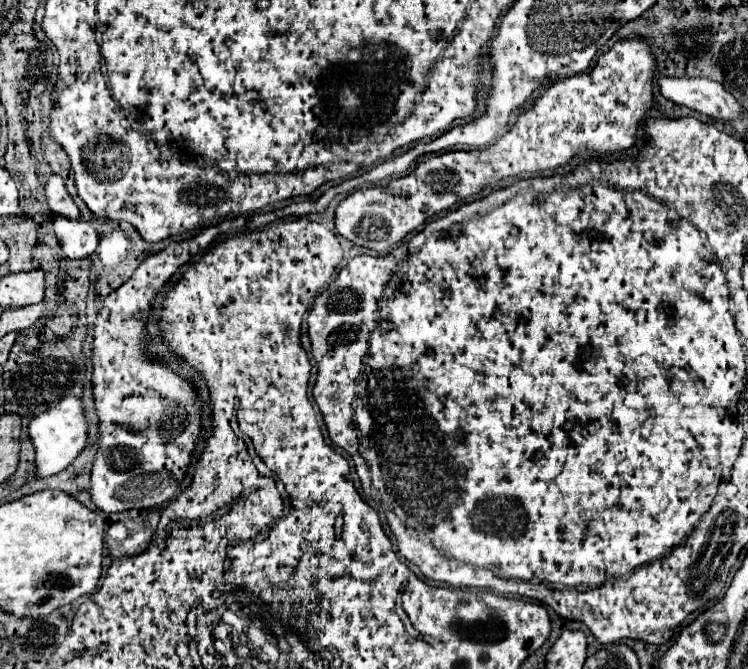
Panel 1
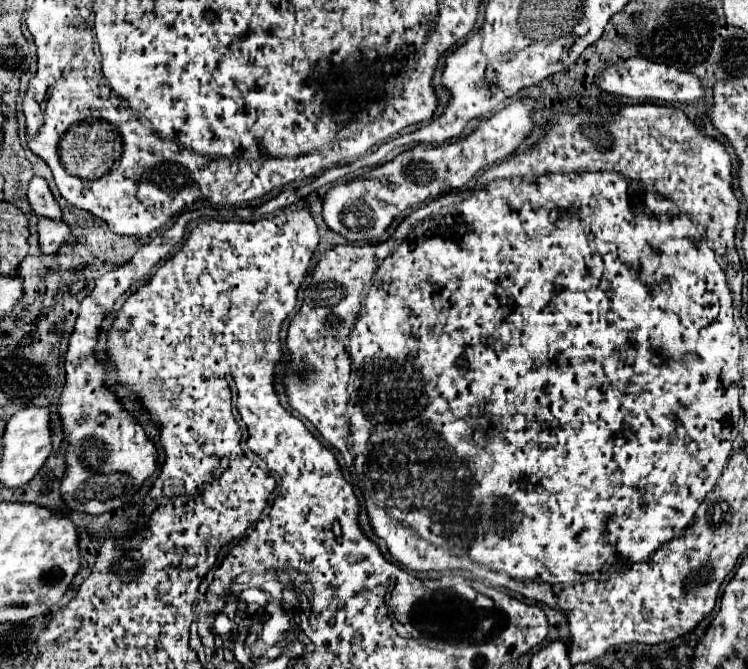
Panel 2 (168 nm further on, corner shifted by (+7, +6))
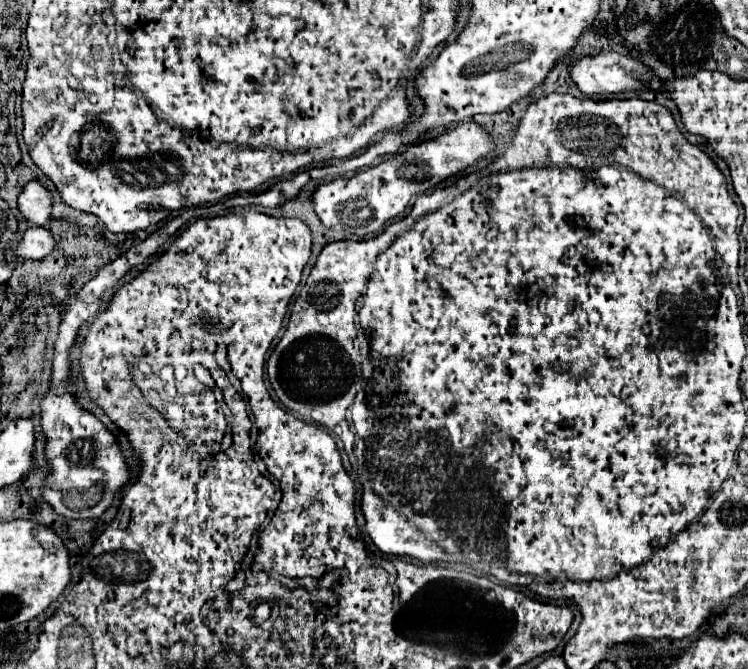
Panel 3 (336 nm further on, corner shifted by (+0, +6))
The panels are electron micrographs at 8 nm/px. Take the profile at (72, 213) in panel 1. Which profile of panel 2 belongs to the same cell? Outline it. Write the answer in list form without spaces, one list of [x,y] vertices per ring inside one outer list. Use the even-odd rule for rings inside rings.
[[[41,176],[31,178],[27,198],[29,198],[31,208],[37,216],[47,216],[47,218],[53,218],[53,220],[61,220],[61,208],[57,204],[55,196],[51,194],[45,178],[41,178]]]

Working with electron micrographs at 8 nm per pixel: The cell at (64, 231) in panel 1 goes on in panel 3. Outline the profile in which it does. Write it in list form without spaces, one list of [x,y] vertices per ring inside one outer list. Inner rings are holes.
[[[42,226],[28,228],[24,232],[22,240],[12,246],[14,254],[24,260],[42,260],[44,256],[48,256],[52,252],[52,248],[54,248],[54,238],[52,238],[50,230],[46,230]]]

